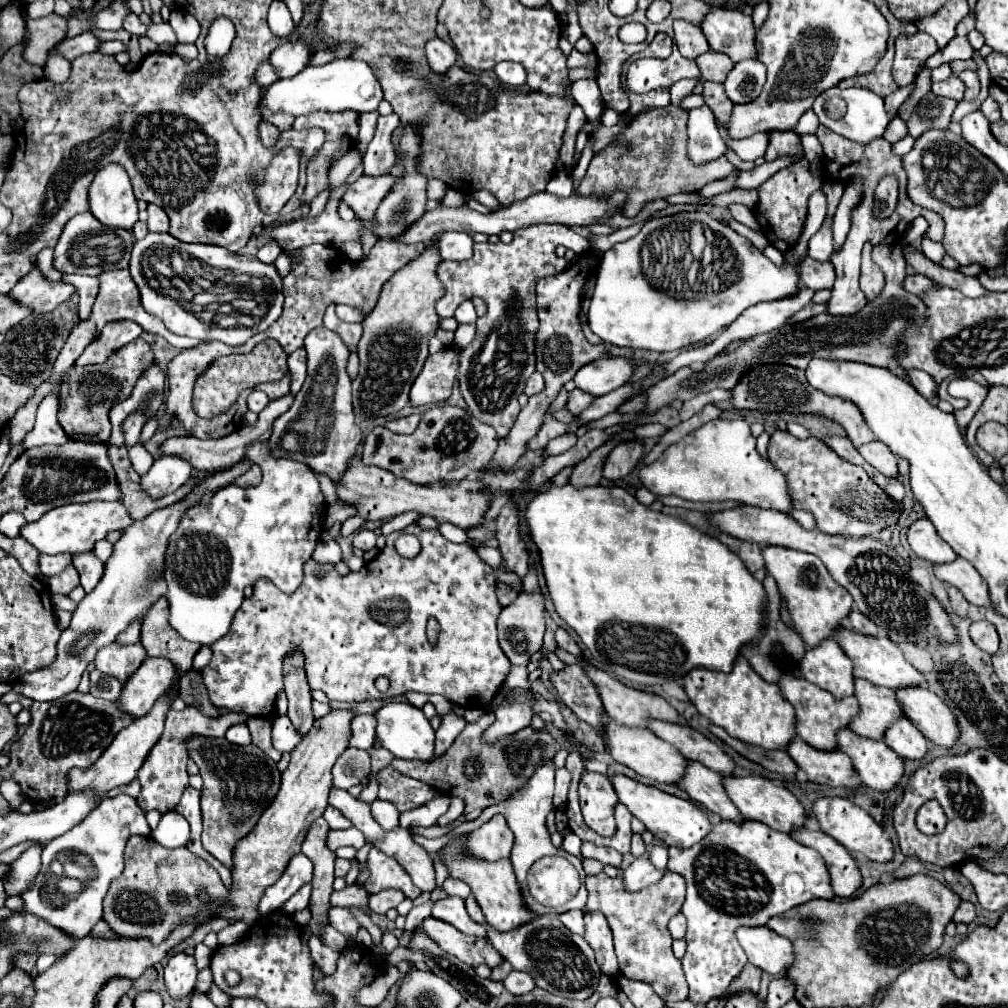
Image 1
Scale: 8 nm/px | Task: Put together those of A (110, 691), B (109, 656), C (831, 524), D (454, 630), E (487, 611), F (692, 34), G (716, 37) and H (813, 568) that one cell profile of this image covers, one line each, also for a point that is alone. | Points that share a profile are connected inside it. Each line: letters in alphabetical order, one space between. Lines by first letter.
A
B
C
D E
F
G
H

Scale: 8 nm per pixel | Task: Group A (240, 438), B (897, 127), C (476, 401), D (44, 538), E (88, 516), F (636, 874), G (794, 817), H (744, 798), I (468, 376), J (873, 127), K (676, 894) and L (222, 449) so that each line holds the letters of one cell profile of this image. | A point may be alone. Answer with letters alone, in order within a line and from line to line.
A L
B
C I
D E
F
G H
J
K

